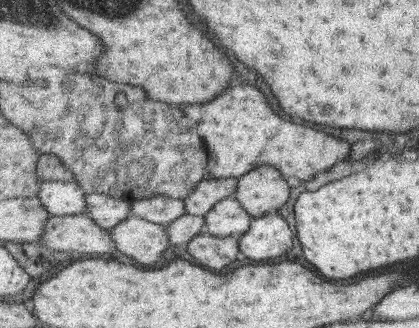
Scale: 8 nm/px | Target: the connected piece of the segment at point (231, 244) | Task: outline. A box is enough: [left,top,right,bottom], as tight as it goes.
[187,232,239,271]

